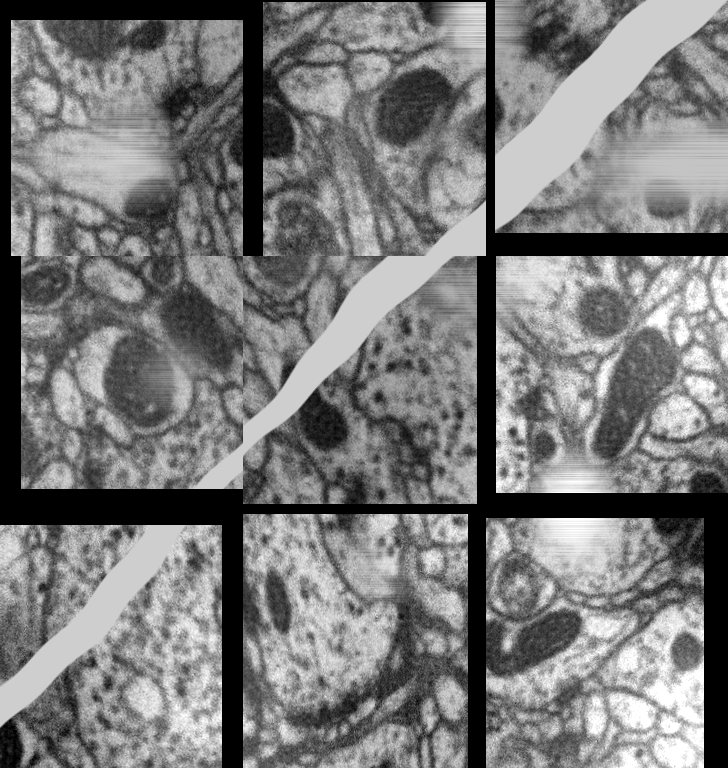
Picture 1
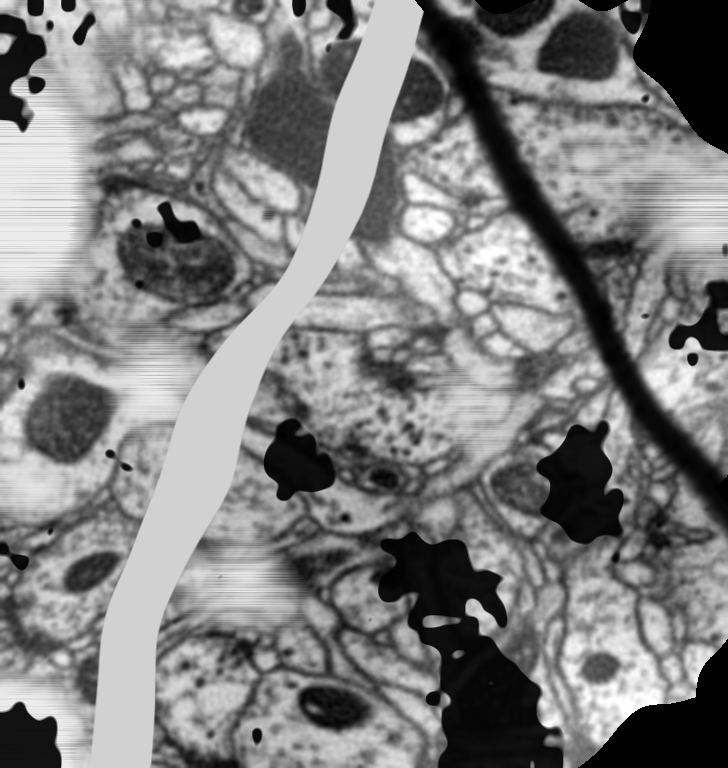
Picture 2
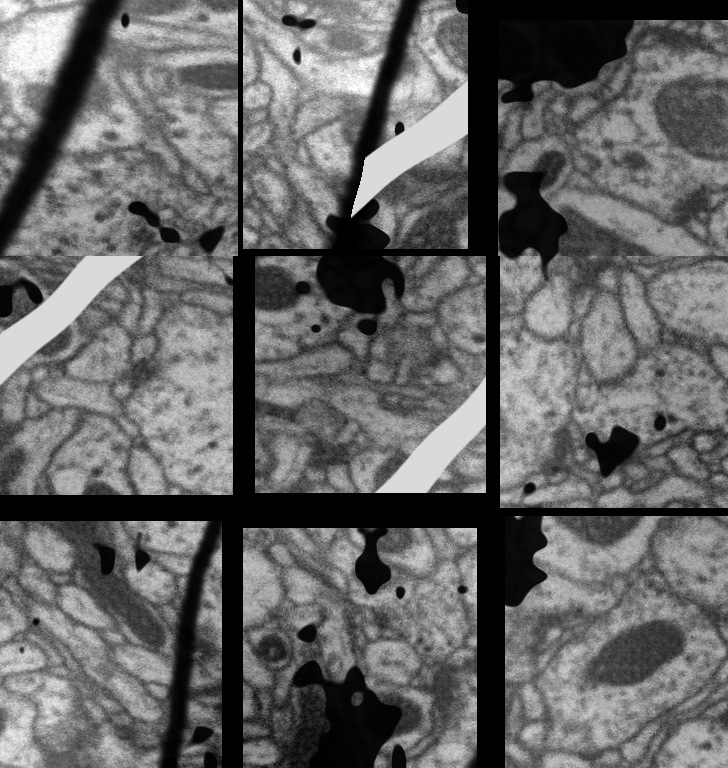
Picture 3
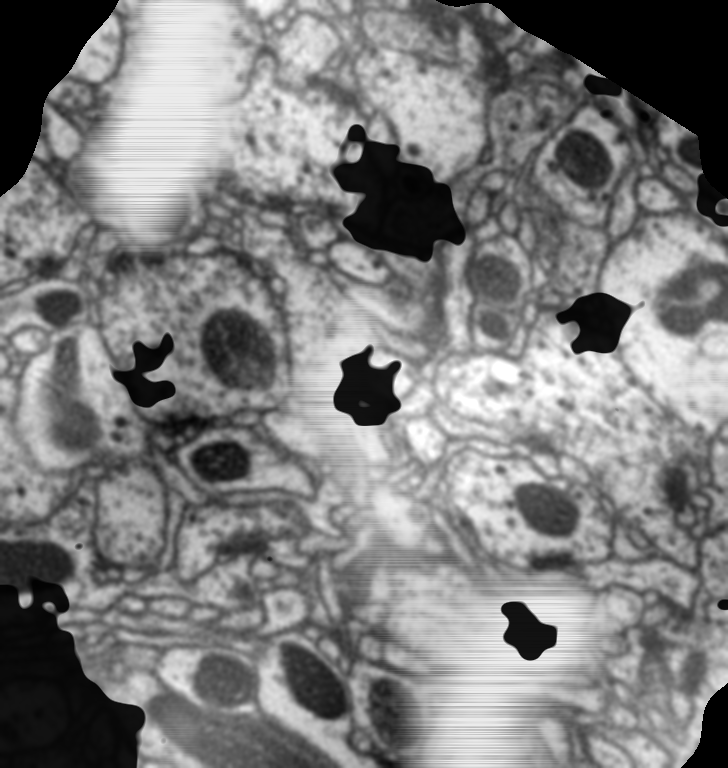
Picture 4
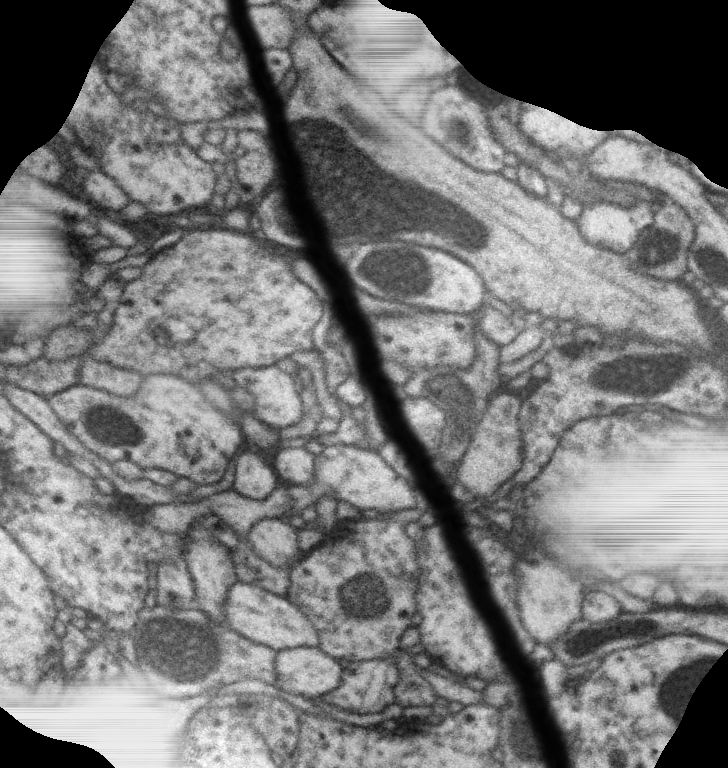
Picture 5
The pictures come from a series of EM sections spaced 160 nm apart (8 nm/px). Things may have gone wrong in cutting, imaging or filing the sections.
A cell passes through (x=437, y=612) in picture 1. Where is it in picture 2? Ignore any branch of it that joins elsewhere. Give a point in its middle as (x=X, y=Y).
(x=289, y=122)

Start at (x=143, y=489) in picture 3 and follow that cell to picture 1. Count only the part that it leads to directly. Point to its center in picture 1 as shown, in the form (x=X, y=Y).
(x=633, y=711)

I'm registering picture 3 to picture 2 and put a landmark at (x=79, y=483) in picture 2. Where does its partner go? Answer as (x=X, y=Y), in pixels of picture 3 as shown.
(x=610, y=570)

